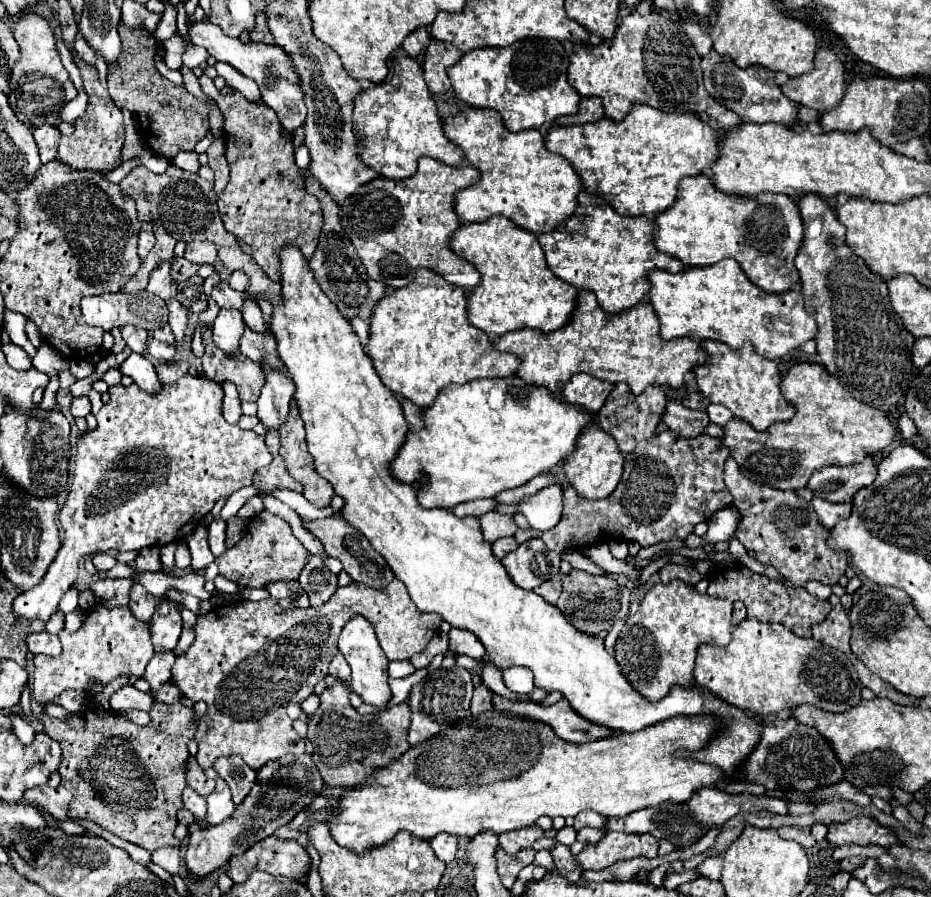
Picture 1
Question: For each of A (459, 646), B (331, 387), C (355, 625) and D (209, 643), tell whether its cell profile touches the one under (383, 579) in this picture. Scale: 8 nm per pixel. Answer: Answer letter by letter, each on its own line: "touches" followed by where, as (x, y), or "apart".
A: apart
B: touches (369, 543)
C: apart
D: touches (373, 586)

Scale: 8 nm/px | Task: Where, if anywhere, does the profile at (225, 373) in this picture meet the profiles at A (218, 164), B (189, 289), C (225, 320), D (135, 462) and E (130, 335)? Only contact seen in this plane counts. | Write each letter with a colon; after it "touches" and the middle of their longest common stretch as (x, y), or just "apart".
A: apart
B: touches (207, 306)
C: touches (215, 342)
D: touches (211, 380)
E: apart

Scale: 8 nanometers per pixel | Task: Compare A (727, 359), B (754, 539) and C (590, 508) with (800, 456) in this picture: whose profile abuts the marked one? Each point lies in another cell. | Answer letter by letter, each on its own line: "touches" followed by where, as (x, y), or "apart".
A: touches (776, 421)
B: touches (756, 481)
C: touches (724, 446)

